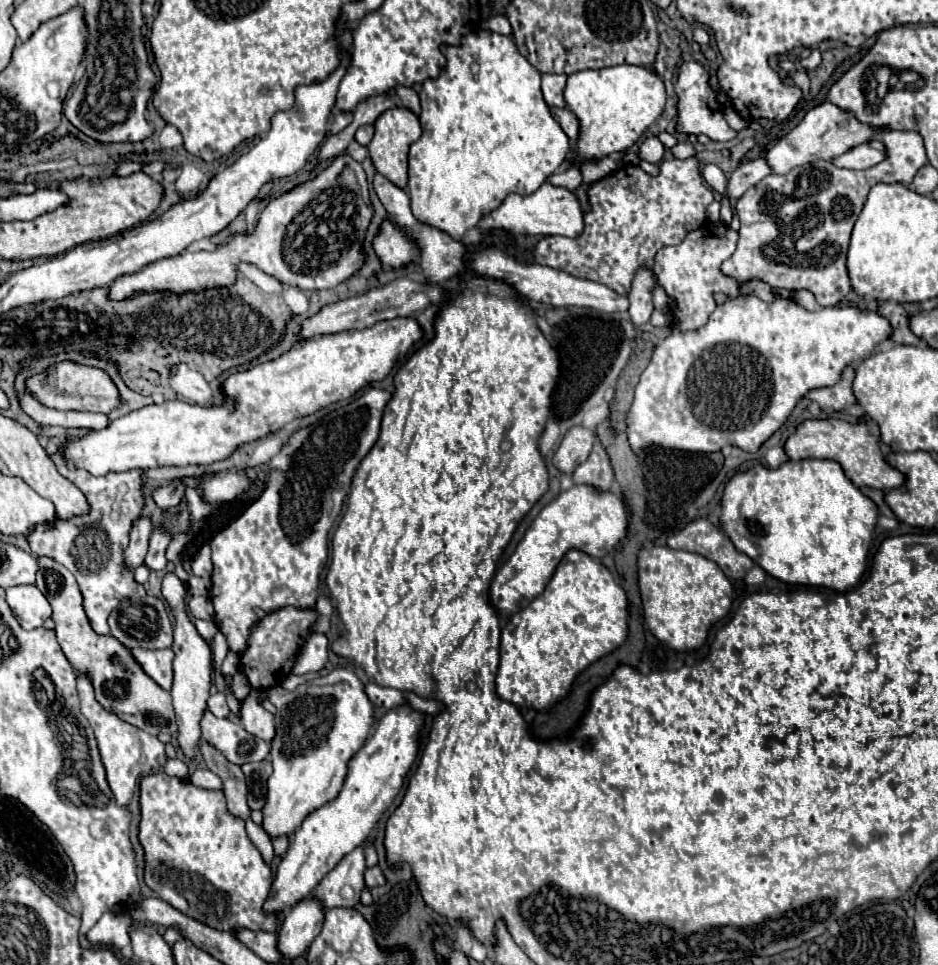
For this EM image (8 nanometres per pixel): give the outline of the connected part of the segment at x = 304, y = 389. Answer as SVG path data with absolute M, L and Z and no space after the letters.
M395 317L389 321L379 321L359 331L319 335L319 337L301 341L297 347L293 347L289 353L281 355L275 361L261 363L249 371L231 375L223 383L223 391L231 397L221 407L201 407L201 405L189 405L185 401L163 401L159 405L153 403L111 421L107 427L99 431L89 431L83 437L69 437L61 447L61 455L67 465L75 469L85 469L93 475L105 475L111 471L129 471L129 469L145 471L145 469L163 467L163 465L179 465L179 467L185 467L189 463L211 465L215 461L227 459L239 445L257 441L269 433L279 431L295 417L307 417L331 403L353 397L359 389L363 389L369 383L385 379L395 367L395 363L399 361L399 355L405 355L421 337L423 337L423 329L415 317Z

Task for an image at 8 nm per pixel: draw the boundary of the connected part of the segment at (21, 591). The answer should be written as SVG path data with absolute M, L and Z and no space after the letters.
M17 585L7 589L7 603L23 629L31 631L51 617L51 605L35 585Z

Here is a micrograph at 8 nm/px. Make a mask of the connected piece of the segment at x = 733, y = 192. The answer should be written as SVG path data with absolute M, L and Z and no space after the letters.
M765 157L741 163L727 181L727 197L739 199L747 189L757 185L767 175L771 175L771 167L767 165Z

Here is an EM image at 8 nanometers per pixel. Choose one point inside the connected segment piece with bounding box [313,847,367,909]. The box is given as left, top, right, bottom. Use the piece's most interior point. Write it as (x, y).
(349, 871)

